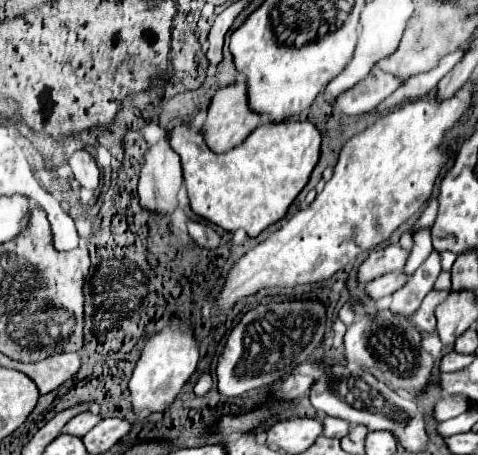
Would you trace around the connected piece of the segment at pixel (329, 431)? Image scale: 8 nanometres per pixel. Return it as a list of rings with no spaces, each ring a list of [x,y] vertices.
[[[327,417],[323,421],[323,435],[325,437],[335,437],[335,439],[345,437],[345,435],[349,435],[349,423],[343,421],[343,419],[331,419],[331,417]]]

